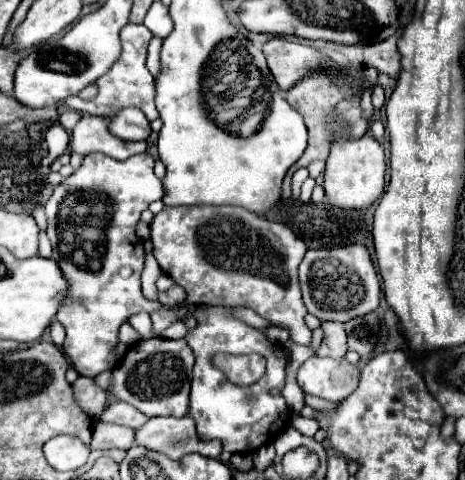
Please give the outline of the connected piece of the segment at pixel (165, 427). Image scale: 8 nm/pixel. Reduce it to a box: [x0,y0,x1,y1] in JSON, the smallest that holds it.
[134,415,222,459]

